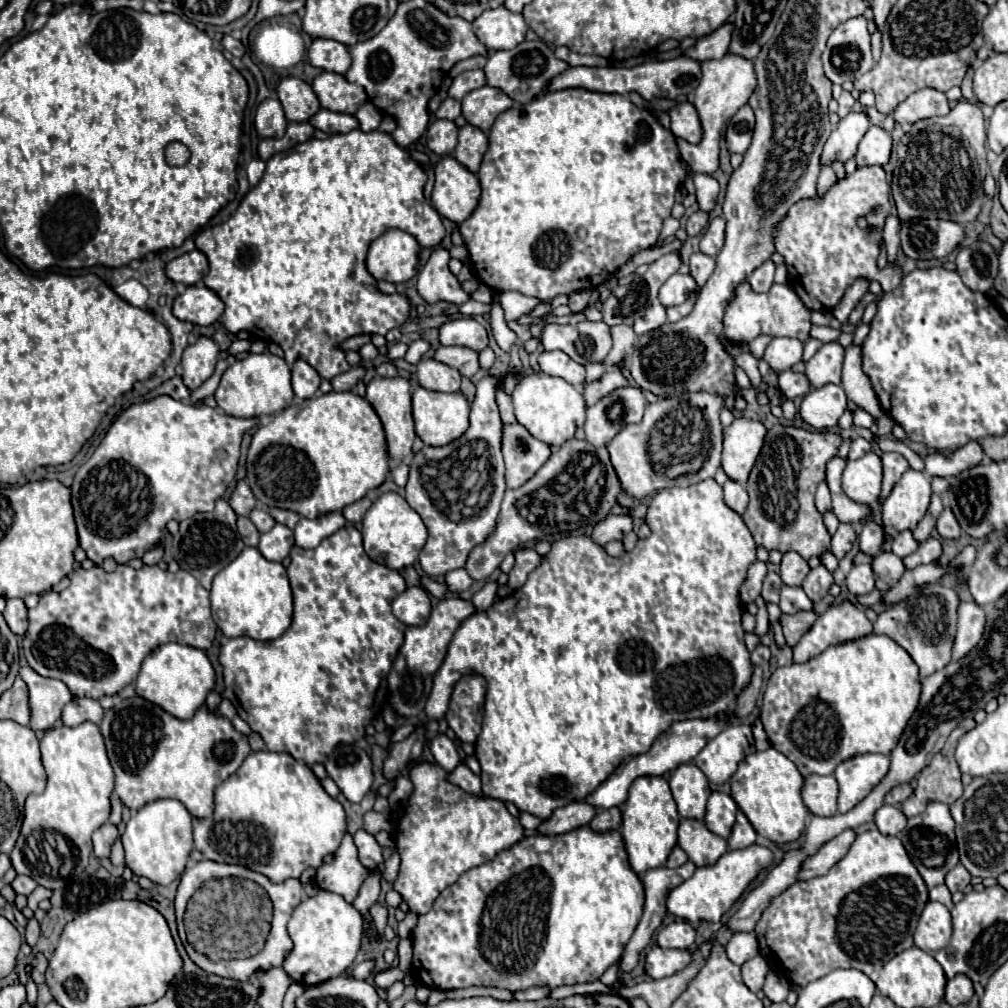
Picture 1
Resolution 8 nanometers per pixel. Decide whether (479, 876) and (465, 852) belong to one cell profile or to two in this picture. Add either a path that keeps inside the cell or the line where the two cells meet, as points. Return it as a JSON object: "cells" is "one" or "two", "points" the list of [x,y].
{"cells":"two","points":[[442,891],[456,883],[466,871],[470,871],[470,869],[479,867],[484,863],[489,863],[498,853],[509,849]]}

